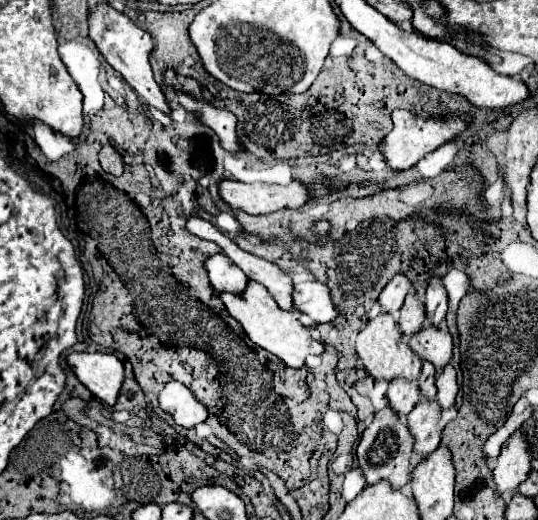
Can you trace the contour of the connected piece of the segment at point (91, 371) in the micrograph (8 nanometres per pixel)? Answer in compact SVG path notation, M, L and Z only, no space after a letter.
M70 353L66 361L98 399L108 405L116 405L124 383L122 359L110 353Z

